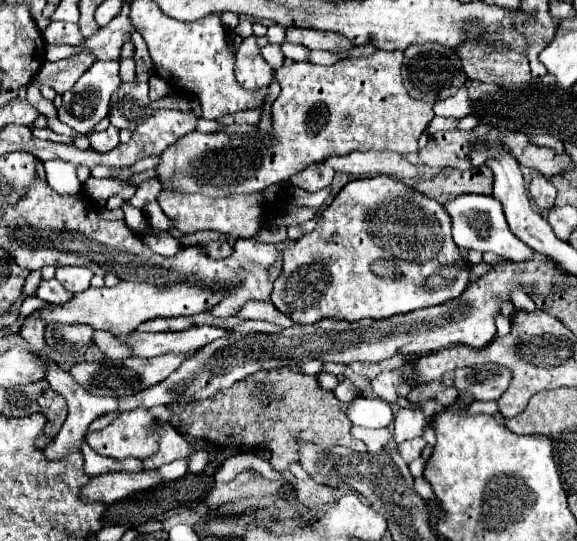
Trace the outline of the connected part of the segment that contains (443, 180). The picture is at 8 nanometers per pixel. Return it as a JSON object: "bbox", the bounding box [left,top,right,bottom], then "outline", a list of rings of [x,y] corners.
{"bbox":[413,167,493,201],"outline":[[[489,167],[479,169],[443,169],[433,179],[415,183],[413,189],[425,197],[431,197],[435,201],[447,201],[447,197],[459,197],[459,193],[481,193],[491,195],[493,189],[493,173]]]}

